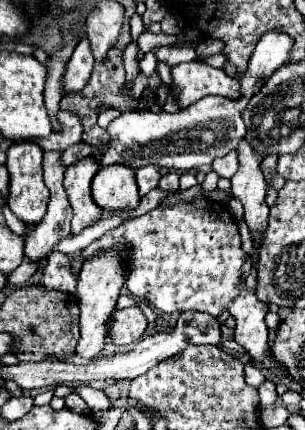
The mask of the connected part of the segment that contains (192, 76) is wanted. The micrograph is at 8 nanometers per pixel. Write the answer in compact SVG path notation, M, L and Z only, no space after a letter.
M198 60L174 66L172 78L174 78L174 96L178 98L182 108L198 102L208 94L216 94L232 100L240 100L242 96L240 82L228 78L222 70L212 68Z

